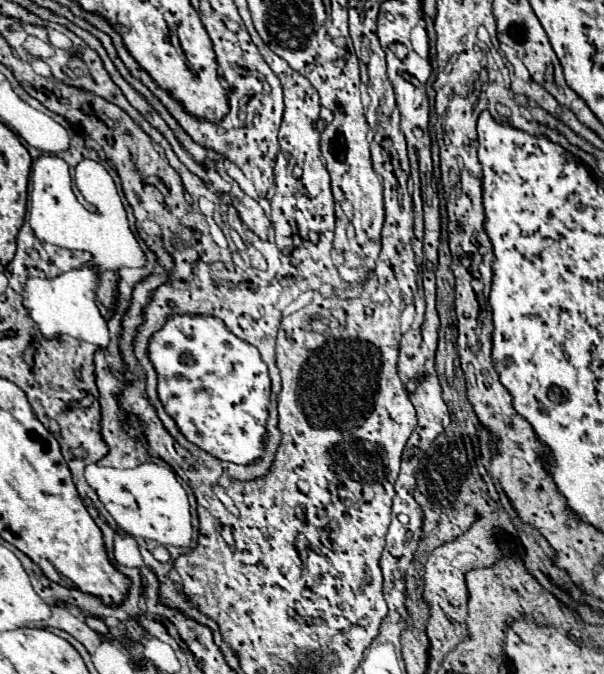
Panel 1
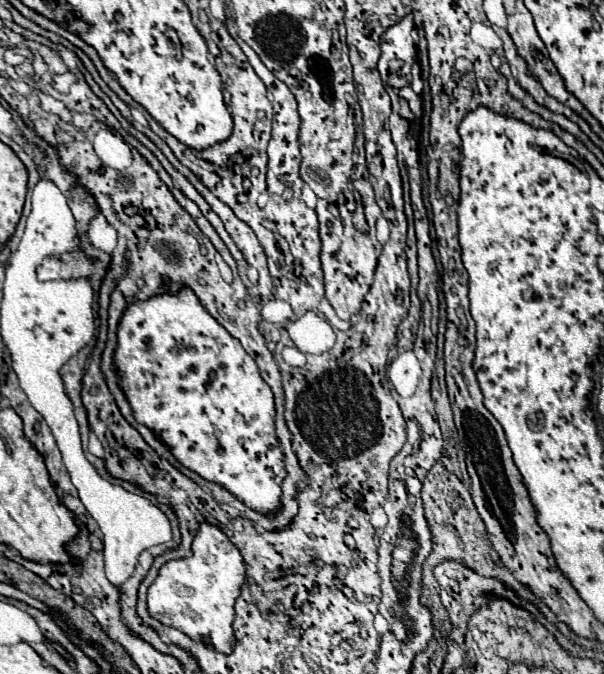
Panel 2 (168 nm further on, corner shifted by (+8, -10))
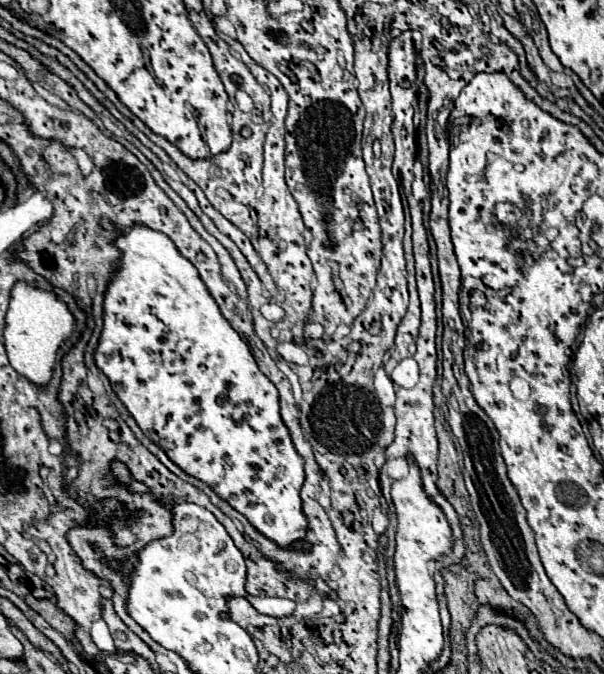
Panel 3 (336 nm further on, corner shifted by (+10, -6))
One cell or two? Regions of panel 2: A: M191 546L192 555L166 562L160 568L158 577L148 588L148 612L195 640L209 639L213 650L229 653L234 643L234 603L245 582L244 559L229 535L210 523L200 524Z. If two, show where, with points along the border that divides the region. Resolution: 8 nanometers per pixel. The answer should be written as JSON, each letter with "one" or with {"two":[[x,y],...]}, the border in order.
{"A":"one"}

